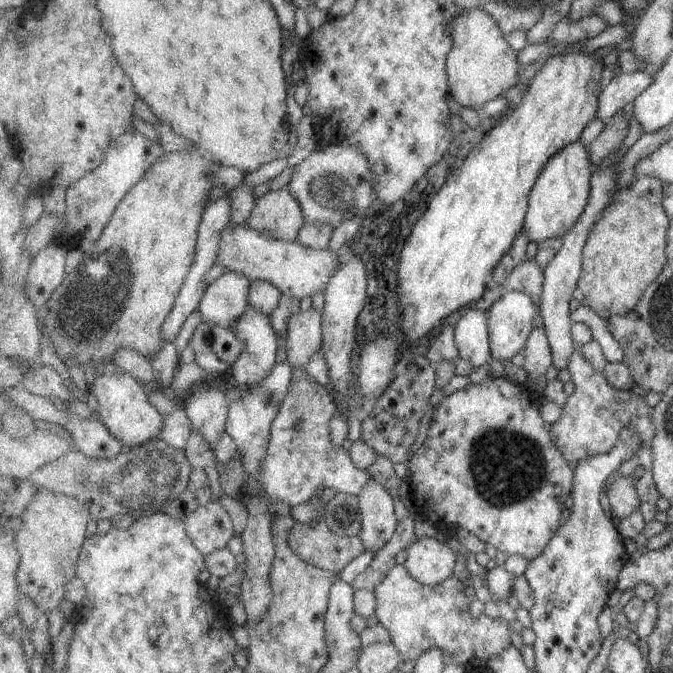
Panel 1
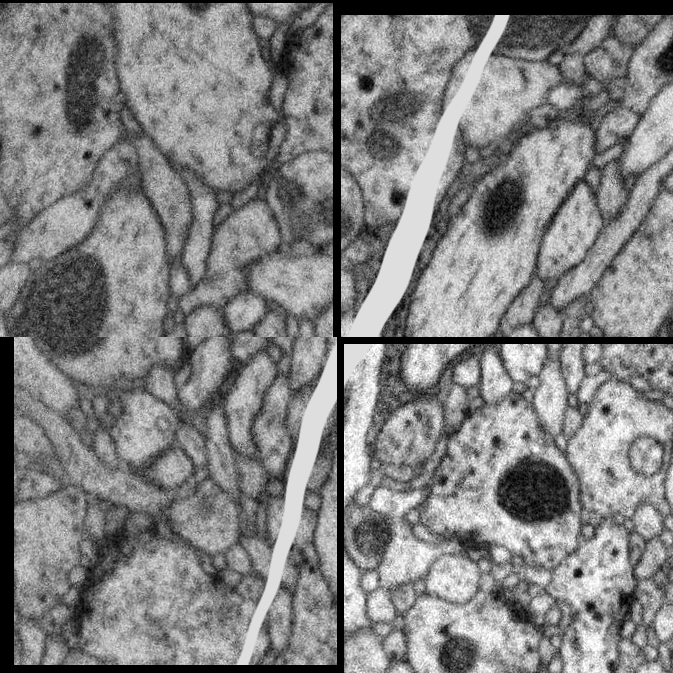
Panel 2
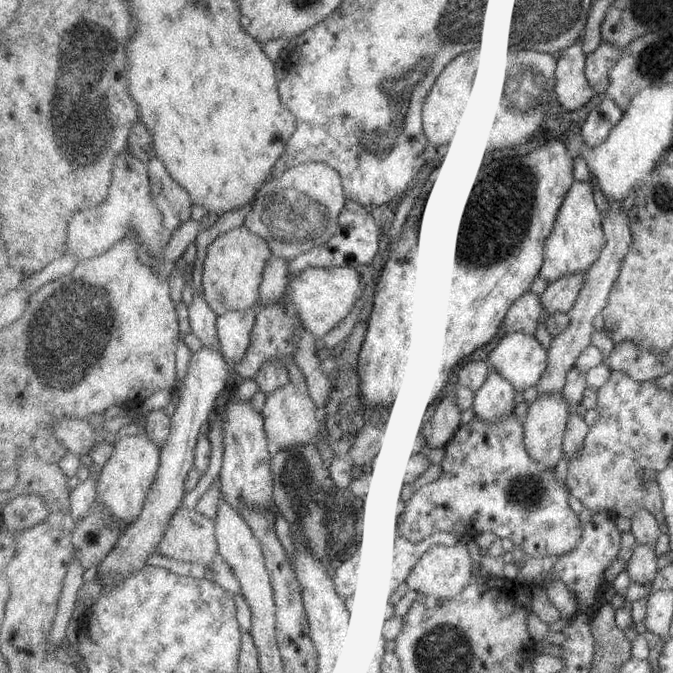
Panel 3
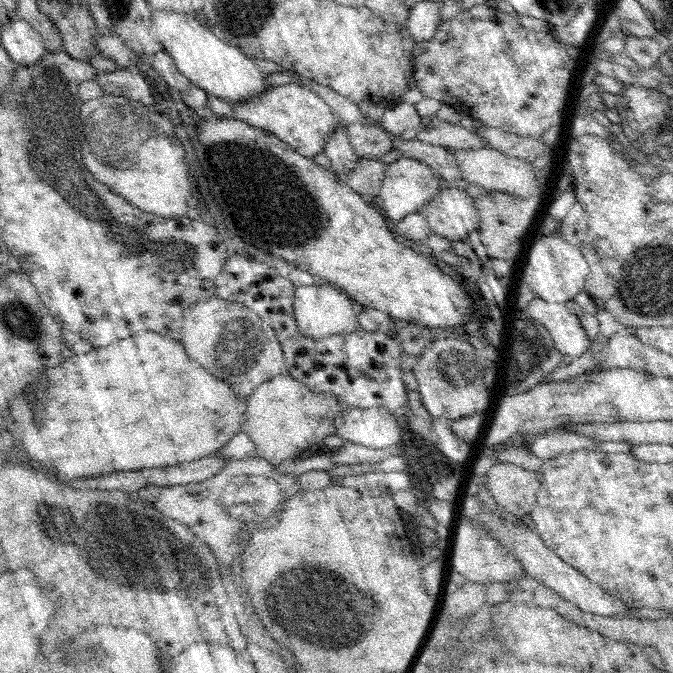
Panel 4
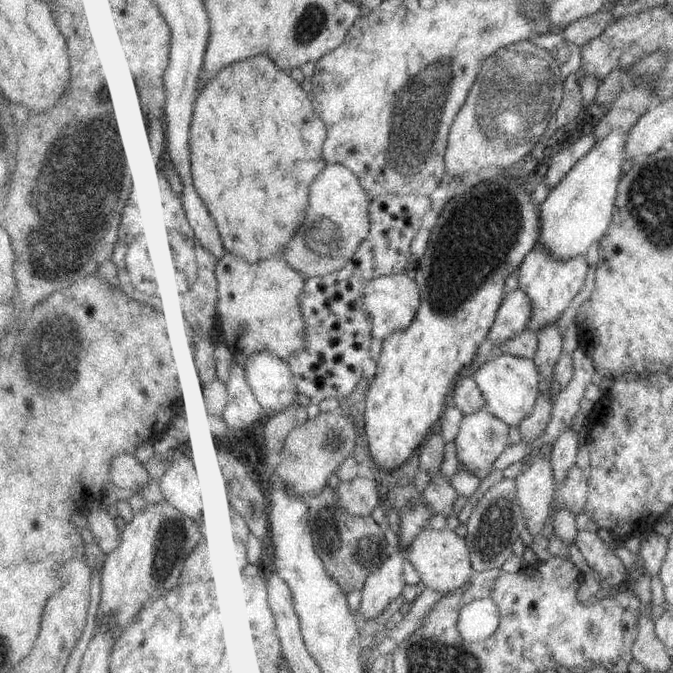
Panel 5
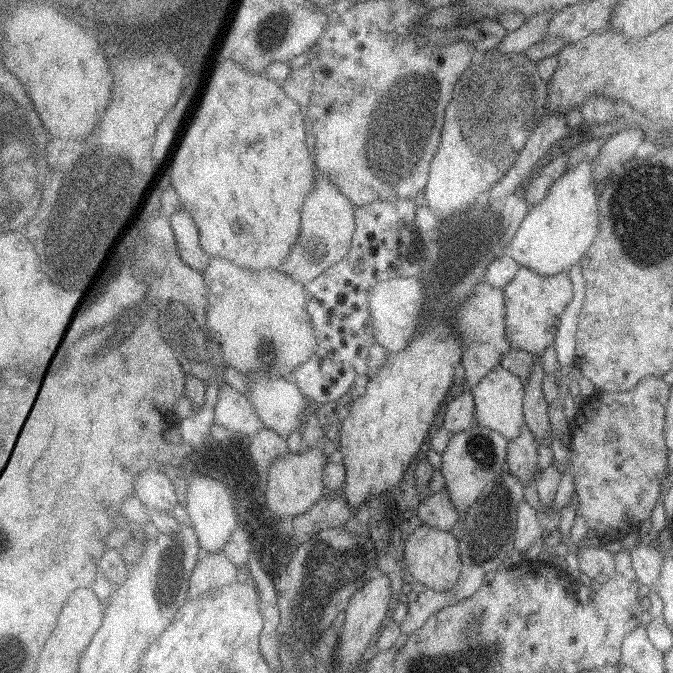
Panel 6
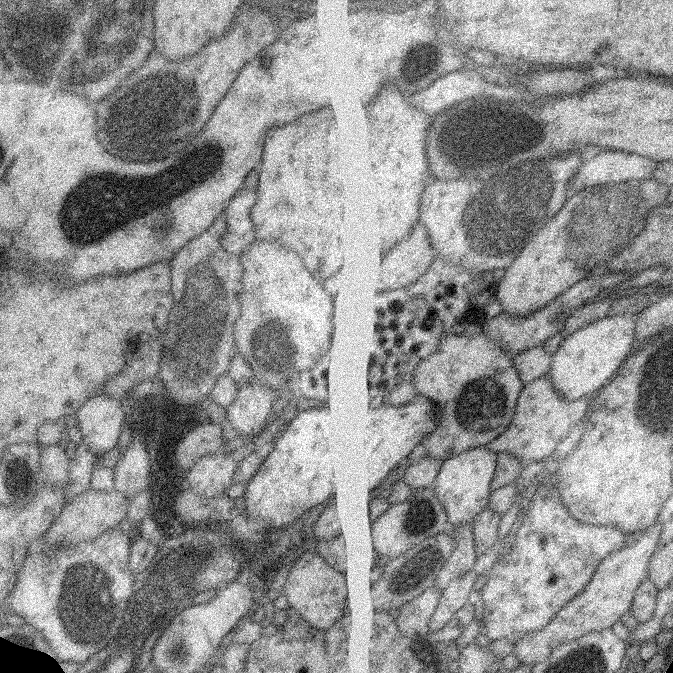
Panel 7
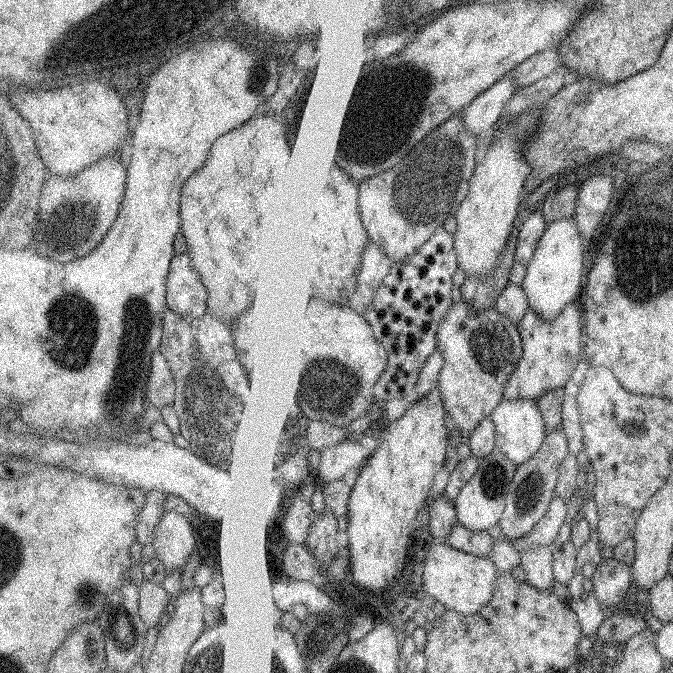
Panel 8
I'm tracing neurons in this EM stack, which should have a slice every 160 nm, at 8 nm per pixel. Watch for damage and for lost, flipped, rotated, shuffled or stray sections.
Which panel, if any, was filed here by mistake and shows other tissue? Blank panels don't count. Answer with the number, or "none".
none

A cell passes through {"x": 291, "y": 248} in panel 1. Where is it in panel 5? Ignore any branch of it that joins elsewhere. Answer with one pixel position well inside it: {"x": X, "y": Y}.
{"x": 393, "y": 301}

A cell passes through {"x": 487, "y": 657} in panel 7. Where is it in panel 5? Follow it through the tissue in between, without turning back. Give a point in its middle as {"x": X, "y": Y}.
{"x": 600, "y": 558}

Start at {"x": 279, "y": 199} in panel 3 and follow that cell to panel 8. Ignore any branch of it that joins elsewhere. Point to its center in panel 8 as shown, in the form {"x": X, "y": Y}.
{"x": 376, "y": 264}

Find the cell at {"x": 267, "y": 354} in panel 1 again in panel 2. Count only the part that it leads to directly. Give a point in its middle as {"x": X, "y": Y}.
{"x": 247, "y": 399}

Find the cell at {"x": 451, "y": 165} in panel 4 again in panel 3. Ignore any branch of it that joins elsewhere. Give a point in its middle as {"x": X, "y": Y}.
{"x": 564, "y": 351}

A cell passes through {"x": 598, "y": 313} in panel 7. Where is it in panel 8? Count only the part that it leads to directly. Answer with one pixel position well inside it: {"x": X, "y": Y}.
{"x": 532, "y": 232}

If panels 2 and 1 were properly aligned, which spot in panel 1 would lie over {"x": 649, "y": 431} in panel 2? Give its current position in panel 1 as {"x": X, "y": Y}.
{"x": 636, "y": 422}

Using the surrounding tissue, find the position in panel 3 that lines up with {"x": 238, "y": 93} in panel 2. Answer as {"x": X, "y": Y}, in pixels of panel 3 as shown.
{"x": 240, "y": 92}

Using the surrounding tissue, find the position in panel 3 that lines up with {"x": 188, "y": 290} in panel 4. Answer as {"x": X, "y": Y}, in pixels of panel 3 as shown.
{"x": 345, "y": 167}

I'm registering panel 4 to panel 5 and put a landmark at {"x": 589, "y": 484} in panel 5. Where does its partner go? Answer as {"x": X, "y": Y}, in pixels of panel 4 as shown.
{"x": 536, "y": 123}

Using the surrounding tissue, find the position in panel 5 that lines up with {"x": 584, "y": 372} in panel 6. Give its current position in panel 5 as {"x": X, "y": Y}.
{"x": 600, "y": 371}

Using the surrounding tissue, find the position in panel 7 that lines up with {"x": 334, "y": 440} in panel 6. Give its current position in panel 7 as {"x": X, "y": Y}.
{"x": 276, "y": 433}

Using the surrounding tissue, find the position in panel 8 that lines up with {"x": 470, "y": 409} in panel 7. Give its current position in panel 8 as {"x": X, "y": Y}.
{"x": 485, "y": 351}

